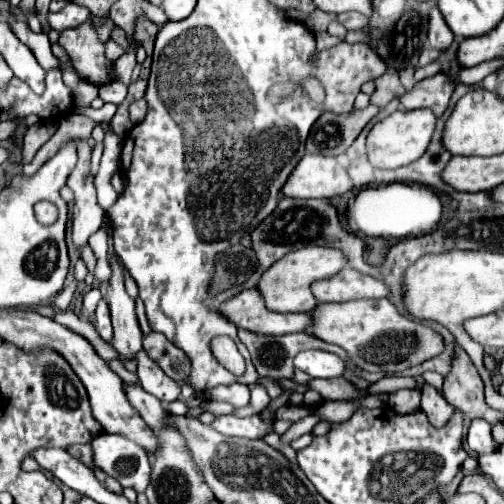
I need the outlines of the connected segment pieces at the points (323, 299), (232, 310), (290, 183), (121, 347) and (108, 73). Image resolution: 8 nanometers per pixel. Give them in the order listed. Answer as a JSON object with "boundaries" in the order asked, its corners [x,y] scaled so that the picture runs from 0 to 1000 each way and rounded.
{"boundaries":[[[[683,530],[683,538],[671,538],[671,546],[627,558],[619,565],[619,581],[627,585],[631,601],[683,601],[698,593],[754,593],[770,585],[770,573],[758,558]]],[[[484,573],[472,585],[444,597],[433,617],[464,641],[472,653],[492,653],[516,665],[567,665],[607,657],[611,633],[607,621],[548,621],[524,609],[524,597],[508,573]]],[[[603,308],[595,315],[595,327],[579,339],[579,347],[560,371],[560,387],[583,395],[655,395],[667,387],[683,387],[690,379],[698,379],[698,359],[687,335],[679,331],[679,323],[671,323],[667,312],[643,308]]],[[[222,518],[222,550],[214,558],[214,605],[222,621],[222,649],[226,669],[214,685],[234,700],[242,716],[266,712],[282,692],[282,657],[266,621],[266,593],[246,573],[242,530],[234,518]]],[[[179,42],[119,65],[115,85],[131,97],[159,153],[187,169],[214,169],[226,157],[226,129],[206,113],[206,85]]]]}

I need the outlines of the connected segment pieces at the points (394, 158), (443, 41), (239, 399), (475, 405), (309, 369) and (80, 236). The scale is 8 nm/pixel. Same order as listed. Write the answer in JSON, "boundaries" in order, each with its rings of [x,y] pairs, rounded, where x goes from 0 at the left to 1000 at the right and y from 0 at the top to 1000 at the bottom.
{"boundaries":[[[[829,216],[829,220],[782,220],[766,236],[750,240],[726,268],[726,304],[730,319],[746,335],[790,335],[817,319],[825,319],[833,308],[841,308],[857,260],[861,260],[865,228],[853,216]]],[[[861,10],[853,22],[853,58],[849,58],[849,81],[865,97],[885,97],[901,81],[901,69],[893,54],[881,46],[881,34],[873,30],[873,18]]],[[[476,760],[437,764],[437,768],[409,776],[405,788],[421,792],[421,796],[448,796],[464,808],[484,808],[484,804],[496,800],[496,772],[488,764],[476,764]]],[[[905,685],[897,704],[897,732],[881,748],[881,776],[877,784],[885,796],[921,815],[925,831],[960,827],[972,839],[996,835],[996,819],[972,812],[960,796],[960,756],[948,744],[937,712],[929,700]]],[[[599,696],[587,704],[583,724],[599,736],[607,736],[615,748],[635,748],[635,752],[651,752],[651,748],[679,748],[687,736],[687,720],[667,708],[663,700],[651,696]]],[[[171,280],[155,284],[155,323],[135,351],[135,371],[147,379],[147,438],[143,438],[143,474],[151,490],[163,490],[175,470],[194,458],[206,438],[206,415],[190,399],[187,347],[179,343],[179,308],[183,292]]]]}

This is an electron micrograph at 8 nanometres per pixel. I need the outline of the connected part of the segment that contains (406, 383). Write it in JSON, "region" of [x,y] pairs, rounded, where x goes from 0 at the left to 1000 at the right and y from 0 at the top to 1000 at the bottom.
{"region":[[[766,746],[726,770],[728,784],[774,782],[794,772],[827,772],[823,754],[815,748]]]}

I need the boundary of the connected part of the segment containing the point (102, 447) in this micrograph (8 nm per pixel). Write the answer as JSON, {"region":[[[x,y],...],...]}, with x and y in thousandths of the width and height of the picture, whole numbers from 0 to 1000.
{"region":[[[218,859],[190,863],[190,871],[179,875],[179,887],[187,923],[214,946],[226,946],[242,966],[258,966],[270,978],[290,974],[294,942],[302,938],[302,931],[282,887]]]}

